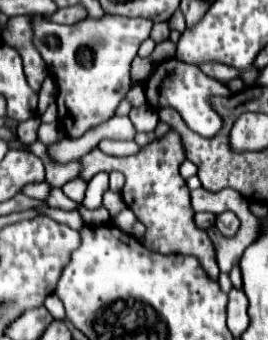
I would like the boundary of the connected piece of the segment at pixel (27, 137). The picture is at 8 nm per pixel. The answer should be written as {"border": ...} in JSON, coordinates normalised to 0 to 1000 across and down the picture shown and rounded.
{"border":[[[104,350],[104,356],[75,362],[67,379],[60,379],[67,409],[75,409],[90,426],[112,426],[112,421],[142,415],[142,374],[149,374],[149,362],[157,362],[149,350]]]}

